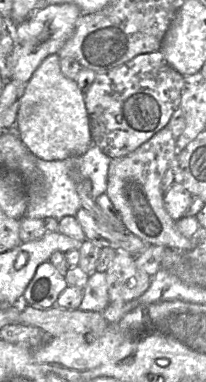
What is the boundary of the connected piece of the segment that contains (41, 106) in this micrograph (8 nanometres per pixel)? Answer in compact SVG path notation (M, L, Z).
M58 54L47 56L34 71L20 101L16 127L20 139L36 157L64 160L85 154L93 145L84 94L76 80L62 74Z

